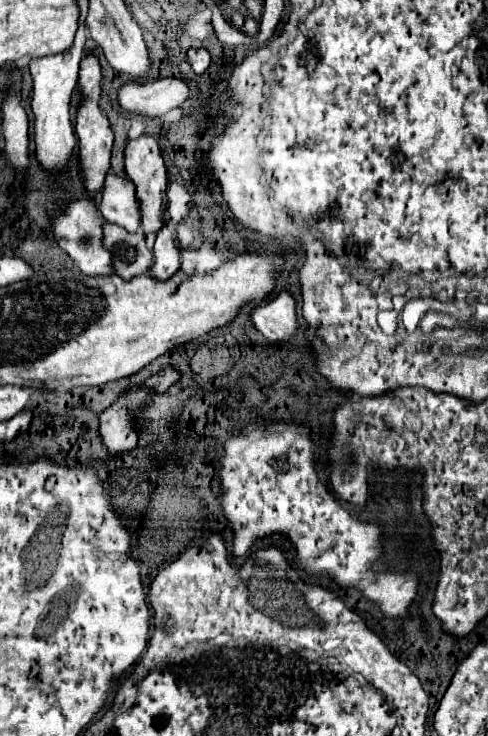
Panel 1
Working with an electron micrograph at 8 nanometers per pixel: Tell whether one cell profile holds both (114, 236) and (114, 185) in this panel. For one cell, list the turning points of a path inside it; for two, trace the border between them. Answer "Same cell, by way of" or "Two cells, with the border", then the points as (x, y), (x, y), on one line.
Two cells, with the border (106, 222), (122, 227), (124, 230), (127, 230), (129, 233), (132, 234), (139, 234), (140, 232), (142, 232)

